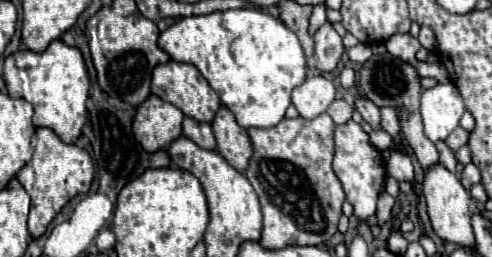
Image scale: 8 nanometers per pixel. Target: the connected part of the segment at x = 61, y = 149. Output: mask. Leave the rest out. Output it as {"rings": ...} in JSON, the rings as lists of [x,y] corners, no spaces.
{"rings":[[[36,128],[34,156],[18,172],[16,178],[24,186],[28,196],[32,198],[27,221],[28,232],[32,234],[32,238],[40,238],[68,200],[90,190],[90,184],[94,178],[94,166],[86,150],[74,144],[64,144],[50,128]]]}

